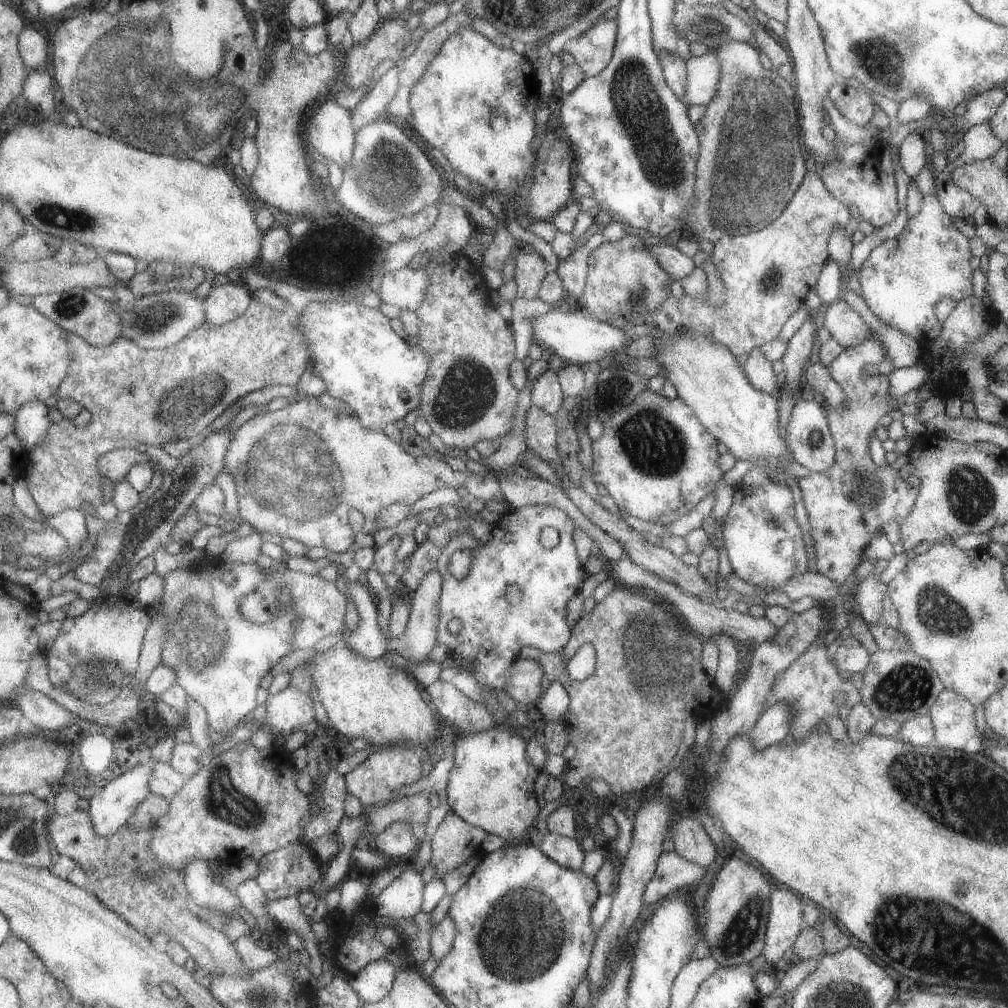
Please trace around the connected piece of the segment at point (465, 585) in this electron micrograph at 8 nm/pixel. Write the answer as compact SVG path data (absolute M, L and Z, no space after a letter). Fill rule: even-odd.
M541 504L520 506L500 514L496 525L492 527L488 542L480 542L471 531L459 531L458 536L452 539L439 558L437 568L444 575L445 588L440 604L438 645L444 644L449 647L449 655L455 660L469 662L474 676L478 679L478 684L489 688L490 691L505 692L505 688L509 685L509 674L512 673L512 668L519 658L518 653L524 646L534 646L542 652L554 653L562 650L571 639L571 626L567 623L567 604L581 590L581 586L587 579L588 570L592 568L583 566L578 561L572 539L576 528L574 521L556 507ZM544 528L555 528L561 537L560 542L551 550L540 543L540 532ZM466 549L475 552L475 559L468 576L459 579L451 571L450 563L454 554ZM514 584L518 584L522 590L522 600L518 604L511 604L505 596L506 589ZM454 618L459 618L463 622L463 628L459 634L450 632L450 622Z

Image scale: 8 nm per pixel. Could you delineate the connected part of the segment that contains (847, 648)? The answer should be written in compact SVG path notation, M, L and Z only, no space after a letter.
M844 634L834 658L834 664L848 674L863 673L869 666L871 655L852 634Z

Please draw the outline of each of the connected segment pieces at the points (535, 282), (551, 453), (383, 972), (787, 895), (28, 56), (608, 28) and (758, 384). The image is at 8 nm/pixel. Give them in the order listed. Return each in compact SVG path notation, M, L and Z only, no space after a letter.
M518 248L512 250L517 252L516 259L514 259L514 282L516 282L516 294L520 298L526 300L534 300L539 298L539 288L544 277L550 272L551 266L543 253L532 252L526 253L523 250L518 251Z
M530 405L525 416L525 444L531 451L537 452L545 461L554 462L556 467L560 467L558 462L559 452L557 449L557 424L555 418L537 406Z
M388 959L374 961L361 972L356 974L352 984L358 990L362 1004L384 1000L392 992L400 973Z
M777 885L769 896L769 919L765 930L763 951L767 962L776 964L784 952L789 950L795 938L804 928L804 904L800 896Z
M26 27L19 36L19 45L30 70L44 69L50 62L50 42L40 30Z
M600 21L594 28L571 38L561 53L569 52L586 77L593 77L610 62L617 36L617 22Z
M756 347L749 352L742 367L748 382L763 393L770 395L777 387L772 363L762 354L761 347Z

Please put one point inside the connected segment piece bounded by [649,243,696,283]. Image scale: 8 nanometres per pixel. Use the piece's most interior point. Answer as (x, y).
(678, 265)

